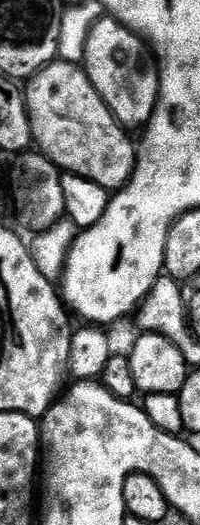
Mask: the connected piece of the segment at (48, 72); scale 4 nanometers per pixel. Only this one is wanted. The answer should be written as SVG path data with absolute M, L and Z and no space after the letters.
M60 62L46 64L37 75L27 80L23 96L24 104L28 107L28 120L32 126L32 142L38 148L39 154L47 157L61 172L88 178L104 187L107 192L115 193L128 184L128 178L136 168L137 148L128 140L129 132L117 123L92 82L88 80L88 72L83 66L76 64L75 67L72 63Z

